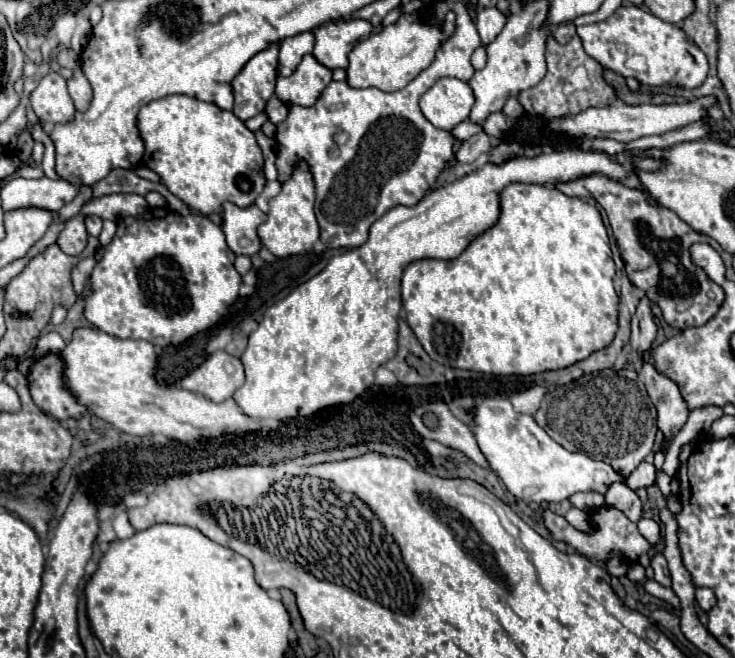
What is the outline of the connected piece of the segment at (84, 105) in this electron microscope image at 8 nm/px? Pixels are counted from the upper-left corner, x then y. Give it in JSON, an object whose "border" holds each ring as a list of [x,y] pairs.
{"border":[[[80,68],[74,70],[74,76],[68,80],[68,92],[70,92],[72,102],[74,102],[78,112],[88,110],[88,106],[92,102],[92,88],[90,88],[90,82],[86,80],[86,76]]]}

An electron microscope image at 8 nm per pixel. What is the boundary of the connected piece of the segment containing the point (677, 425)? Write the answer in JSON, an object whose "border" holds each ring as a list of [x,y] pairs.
{"border":[[[642,360],[638,378],[644,382],[646,392],[658,410],[658,428],[664,432],[666,438],[672,438],[686,424],[690,412],[676,382],[672,382],[666,374],[660,374],[646,360]]]}

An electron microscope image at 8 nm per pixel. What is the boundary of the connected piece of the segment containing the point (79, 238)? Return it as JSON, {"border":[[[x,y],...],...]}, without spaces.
{"border":[[[82,212],[66,222],[64,230],[58,236],[58,246],[70,256],[78,256],[86,248],[86,226]]]}

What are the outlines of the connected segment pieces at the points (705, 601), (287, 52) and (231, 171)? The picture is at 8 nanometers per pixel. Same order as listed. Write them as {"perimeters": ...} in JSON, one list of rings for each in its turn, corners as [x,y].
{"perimeters":[[[[696,588],[696,602],[704,612],[708,612],[716,604],[716,596],[708,588]]],[[[300,32],[292,38],[286,38],[280,42],[280,64],[278,72],[280,76],[290,76],[296,66],[300,64],[304,54],[310,54],[314,48],[314,34],[312,32]]],[[[168,96],[140,108],[136,126],[144,142],[142,164],[156,172],[164,186],[200,214],[220,212],[222,202],[250,206],[264,190],[262,152],[254,132],[232,112],[190,96]]]]}

